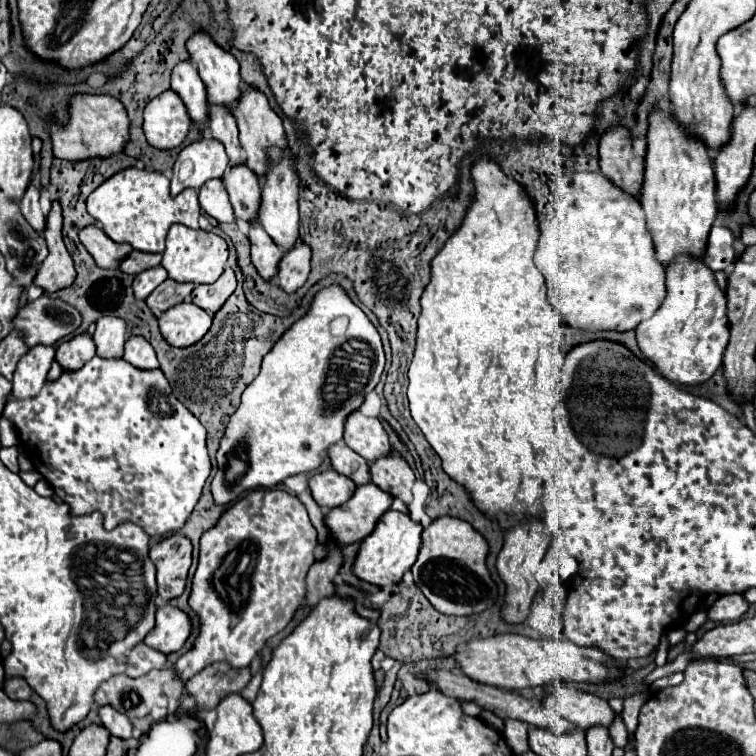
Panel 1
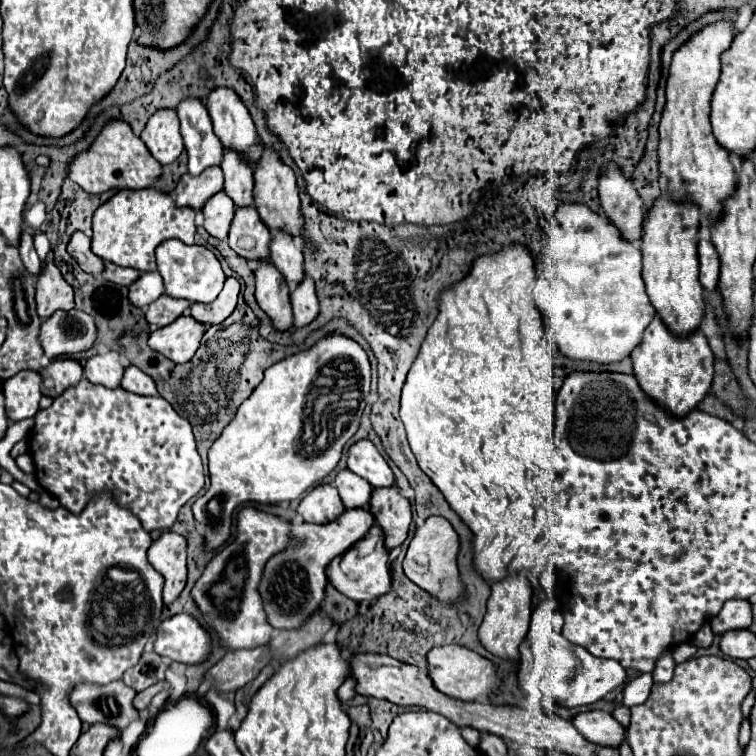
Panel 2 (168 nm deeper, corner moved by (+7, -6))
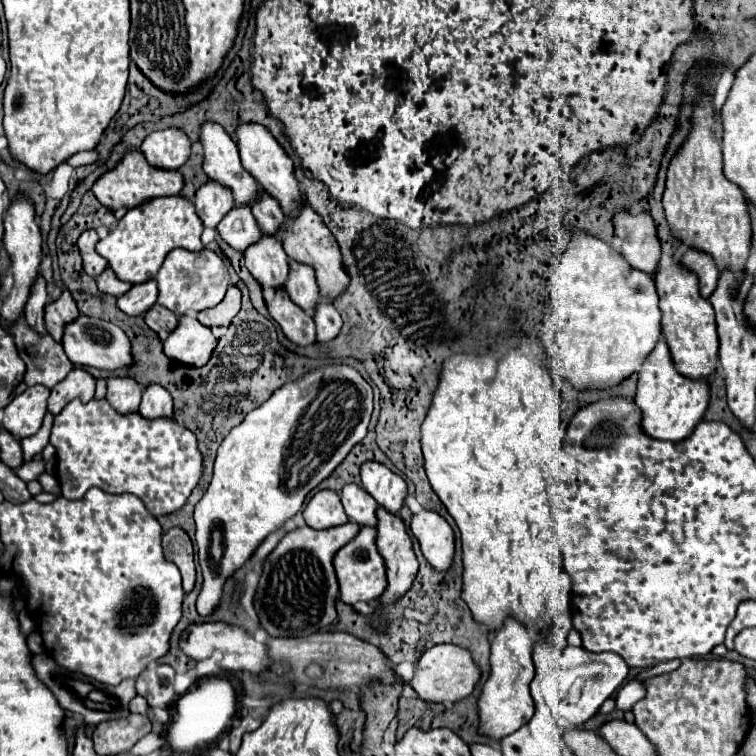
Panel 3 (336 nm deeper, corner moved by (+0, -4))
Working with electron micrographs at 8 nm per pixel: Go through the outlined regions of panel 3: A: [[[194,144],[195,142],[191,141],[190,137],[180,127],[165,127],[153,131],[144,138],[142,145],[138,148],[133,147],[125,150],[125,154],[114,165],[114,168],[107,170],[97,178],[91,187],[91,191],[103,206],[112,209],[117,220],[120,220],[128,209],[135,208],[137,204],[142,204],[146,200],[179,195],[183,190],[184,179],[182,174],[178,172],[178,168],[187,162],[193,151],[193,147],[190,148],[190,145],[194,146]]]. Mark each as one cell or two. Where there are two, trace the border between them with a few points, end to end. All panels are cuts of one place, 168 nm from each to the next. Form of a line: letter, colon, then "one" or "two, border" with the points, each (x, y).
A: two, border (137, 148), (152, 165), (177, 170)

